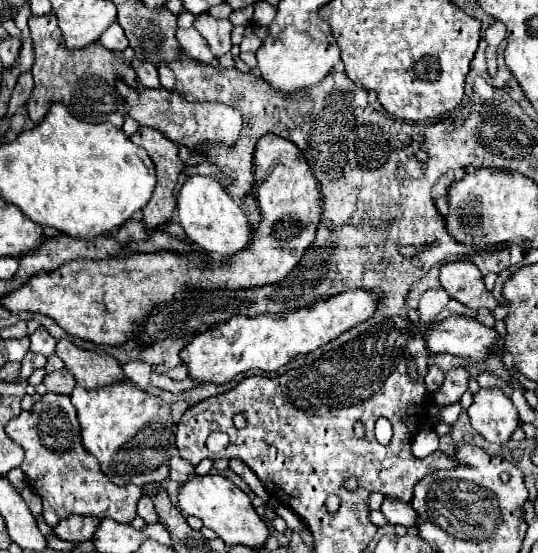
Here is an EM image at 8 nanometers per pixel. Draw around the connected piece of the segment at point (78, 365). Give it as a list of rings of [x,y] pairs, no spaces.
[[[59,340],[57,356],[65,362],[65,370],[73,372],[77,384],[83,388],[99,388],[125,380],[121,364],[111,354],[87,352],[71,340]]]

